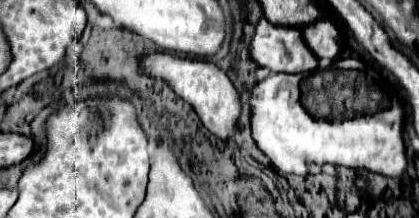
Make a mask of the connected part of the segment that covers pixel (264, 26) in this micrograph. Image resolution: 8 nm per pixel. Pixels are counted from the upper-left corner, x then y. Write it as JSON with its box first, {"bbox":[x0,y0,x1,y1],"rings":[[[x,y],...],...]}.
{"bbox":[249,19,317,73],"rings":[[[259,19],[255,27],[249,57],[273,73],[307,73],[317,69],[317,59],[303,43],[299,29],[273,27],[267,19]]]}

